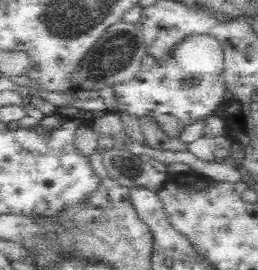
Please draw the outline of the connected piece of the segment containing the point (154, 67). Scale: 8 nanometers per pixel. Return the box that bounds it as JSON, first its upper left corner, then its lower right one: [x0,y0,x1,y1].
[113,34,229,136]

